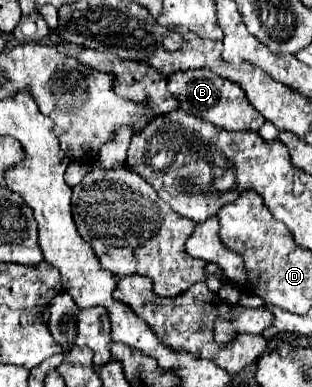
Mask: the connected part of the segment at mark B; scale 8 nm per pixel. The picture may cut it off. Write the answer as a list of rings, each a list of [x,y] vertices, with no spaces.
[[[198,68],[198,70],[184,70],[184,72],[176,72],[168,78],[168,90],[170,94],[180,102],[180,108],[186,110],[188,114],[194,114],[218,128],[224,128],[224,130],[240,130],[240,132],[246,132],[246,130],[252,130],[256,132],[262,124],[264,124],[264,116],[260,116],[258,110],[254,110],[254,106],[248,102],[244,90],[206,70],[206,68]]]

